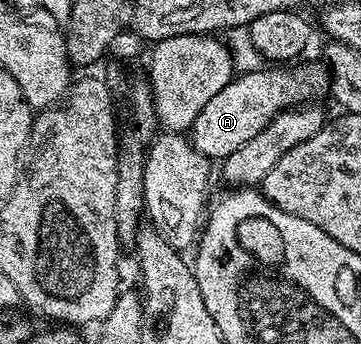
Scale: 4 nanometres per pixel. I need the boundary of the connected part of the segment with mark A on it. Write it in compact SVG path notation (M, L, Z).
M303 62L291 68L249 70L233 77L232 82L226 84L218 96L212 97L192 122L192 147L210 160L223 160L230 156L230 152L238 152L238 148L242 148L242 144L248 143L253 136L258 136L258 132L262 132L274 116L327 95L330 90L329 71L316 62Z

